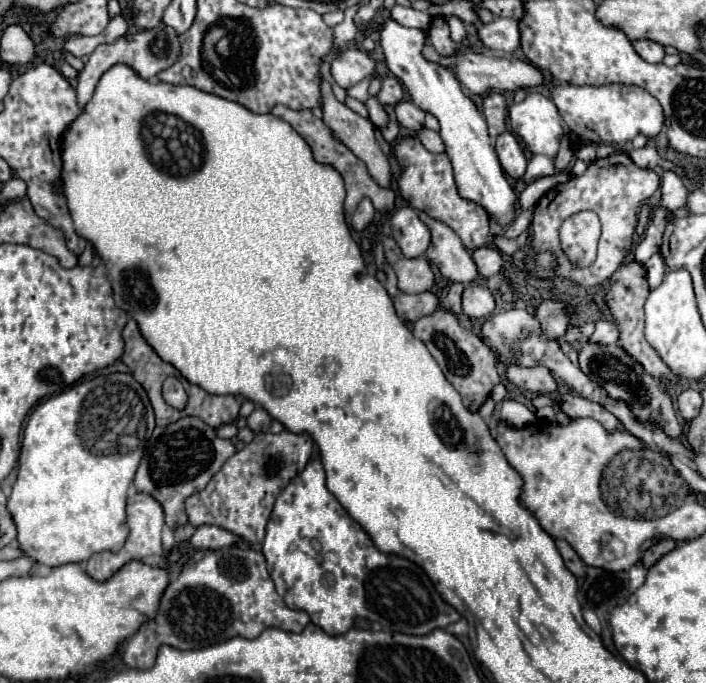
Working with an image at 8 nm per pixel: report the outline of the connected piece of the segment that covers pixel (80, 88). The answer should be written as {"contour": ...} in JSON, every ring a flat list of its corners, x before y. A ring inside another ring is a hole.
{"contour":[[159,23,159,27,153,27,153,29,141,29,141,31,135,31,135,33,127,33,123,37,119,37,115,43,103,43,99,45,89,61,85,63,83,71,79,73,79,79,77,79,77,101,79,101,79,107,83,107,91,95,93,95,93,89,99,81,99,77,115,63,125,63,129,67,133,67,143,79,151,79,155,77,159,71,171,67,179,55,181,55,181,45,179,45,179,37,175,31,167,31,169,27,165,27,163,23]]}

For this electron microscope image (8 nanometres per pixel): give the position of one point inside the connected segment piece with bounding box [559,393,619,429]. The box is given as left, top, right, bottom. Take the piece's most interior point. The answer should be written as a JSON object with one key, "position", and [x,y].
{"position":[574,405]}

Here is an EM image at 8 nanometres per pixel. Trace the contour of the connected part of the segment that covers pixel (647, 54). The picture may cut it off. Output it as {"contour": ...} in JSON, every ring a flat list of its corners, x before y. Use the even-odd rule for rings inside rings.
{"contour":[[633,41,633,47,647,63,661,63,665,57,663,47,655,41]]}

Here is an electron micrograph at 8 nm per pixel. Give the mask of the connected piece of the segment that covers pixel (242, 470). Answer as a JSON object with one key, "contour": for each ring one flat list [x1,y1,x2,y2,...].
{"contour":[[287,429,277,435,273,435,273,433,255,435,255,439,249,445,245,445,241,451,237,451,235,455,231,455,225,461,225,465,219,469,219,473,209,481,209,485,203,491,199,491,187,499,185,505,187,505,189,523,195,527,217,525,217,527,223,527,223,529,243,537,249,543,261,543,265,539,265,527,271,517,277,495,299,471,303,471,303,467,307,465,307,461,311,457,311,449,313,449,313,441,309,435,295,435]]}

